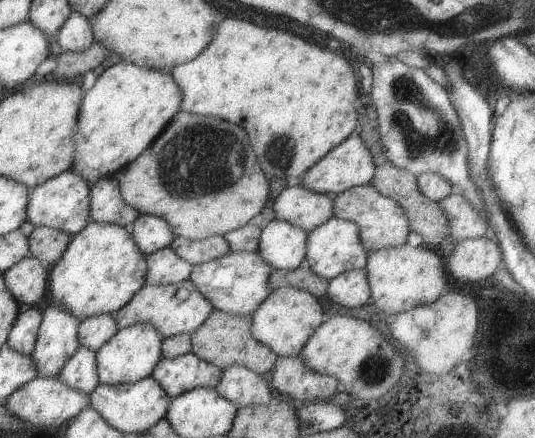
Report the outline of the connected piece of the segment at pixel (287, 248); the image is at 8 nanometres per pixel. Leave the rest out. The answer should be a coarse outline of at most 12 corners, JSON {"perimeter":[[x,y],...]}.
{"perimeter":[[274,217],[256,252],[271,268],[304,265],[306,233]]}

